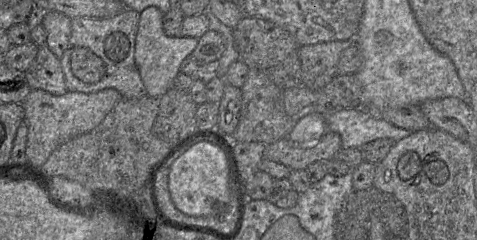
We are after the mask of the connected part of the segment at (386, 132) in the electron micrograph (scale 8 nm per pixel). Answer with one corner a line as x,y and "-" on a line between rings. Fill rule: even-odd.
362,108
339,109
326,114
325,118
327,130
340,135
342,148
362,148
377,139
398,142
411,134

